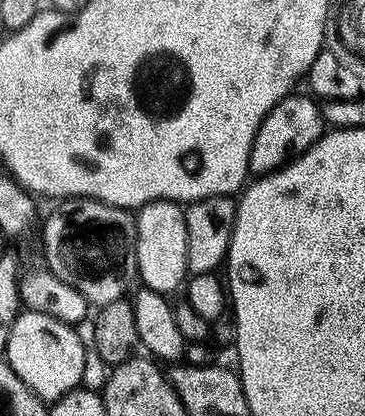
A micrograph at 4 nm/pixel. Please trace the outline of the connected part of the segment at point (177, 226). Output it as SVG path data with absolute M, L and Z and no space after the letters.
M162 200L148 202L136 211L137 219L137 273L148 289L166 296L172 290L180 291L187 278L187 228L185 212L178 203Z

